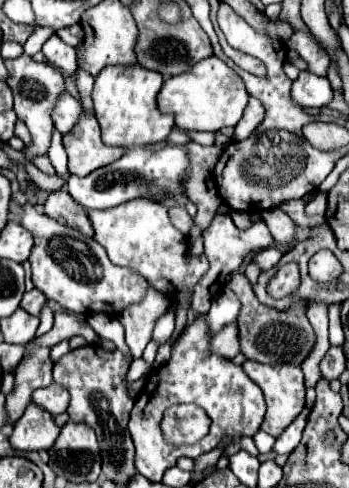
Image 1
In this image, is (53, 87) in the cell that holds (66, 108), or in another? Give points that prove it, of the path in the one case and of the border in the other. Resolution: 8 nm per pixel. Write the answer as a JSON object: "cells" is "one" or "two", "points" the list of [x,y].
{"cells":"two","points":[[56,128],[56,123],[52,118],[52,112],[54,111],[54,108],[57,106],[58,100],[61,98],[61,95],[64,95],[66,92]]}

